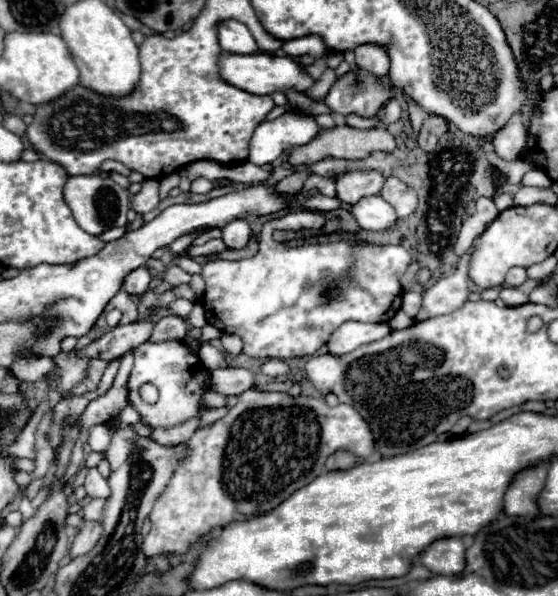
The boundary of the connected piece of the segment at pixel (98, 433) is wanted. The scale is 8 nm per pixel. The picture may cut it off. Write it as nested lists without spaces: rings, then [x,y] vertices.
[[[97,423],[97,425],[91,425],[89,431],[87,431],[87,443],[91,445],[93,451],[99,451],[103,453],[109,445],[109,433],[105,429],[103,423]]]

